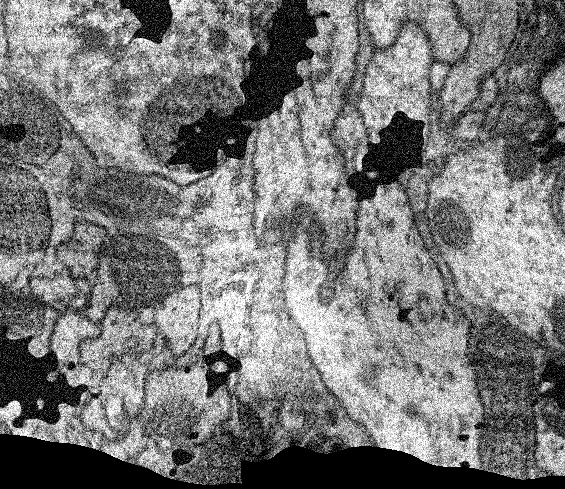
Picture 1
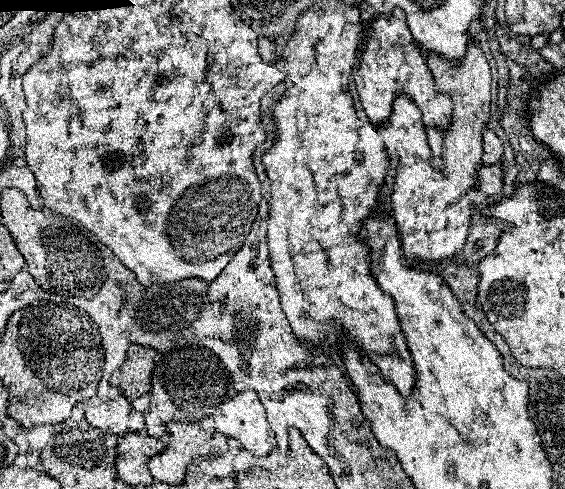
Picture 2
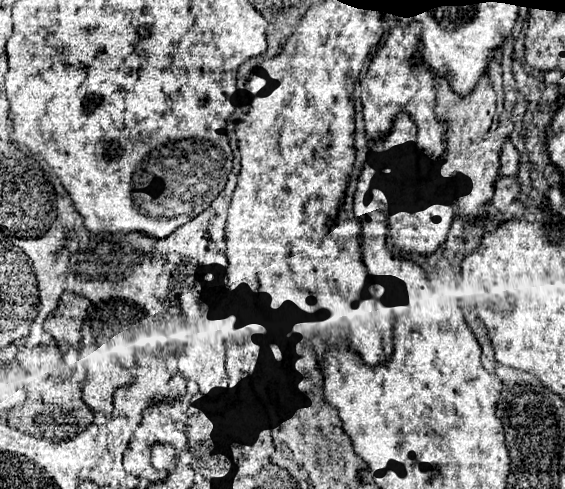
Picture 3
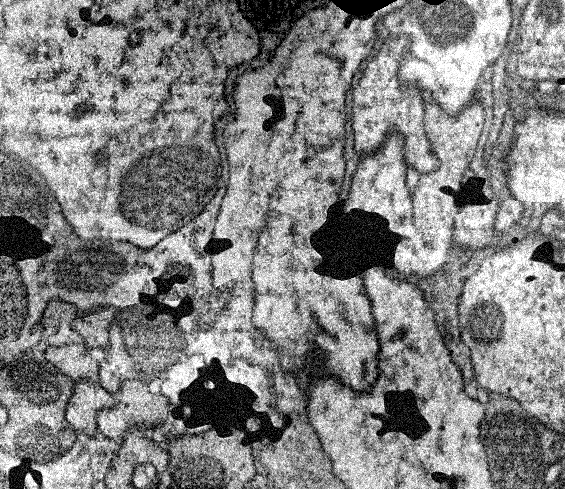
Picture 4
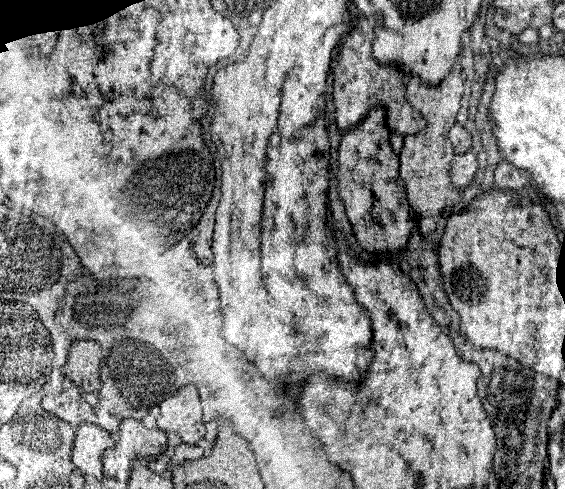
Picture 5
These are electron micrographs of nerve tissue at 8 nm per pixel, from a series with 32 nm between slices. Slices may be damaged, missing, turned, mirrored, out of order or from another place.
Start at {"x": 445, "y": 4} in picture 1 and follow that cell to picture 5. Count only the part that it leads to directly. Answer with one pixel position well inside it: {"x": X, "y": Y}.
{"x": 360, "y": 86}

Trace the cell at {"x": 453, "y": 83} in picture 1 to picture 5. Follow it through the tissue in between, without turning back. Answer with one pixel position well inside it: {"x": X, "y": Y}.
{"x": 427, "y": 155}

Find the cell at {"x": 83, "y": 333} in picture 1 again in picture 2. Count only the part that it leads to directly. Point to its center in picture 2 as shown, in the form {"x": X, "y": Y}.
{"x": 134, "y": 450}

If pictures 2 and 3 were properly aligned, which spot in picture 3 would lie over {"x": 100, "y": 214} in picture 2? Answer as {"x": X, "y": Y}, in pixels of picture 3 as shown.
{"x": 67, "y": 154}

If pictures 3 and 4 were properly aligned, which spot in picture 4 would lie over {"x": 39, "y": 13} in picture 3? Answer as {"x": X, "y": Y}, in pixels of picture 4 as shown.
{"x": 30, "y": 19}

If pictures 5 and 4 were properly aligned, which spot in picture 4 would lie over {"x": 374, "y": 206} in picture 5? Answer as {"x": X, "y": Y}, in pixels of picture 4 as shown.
{"x": 416, "y": 238}

